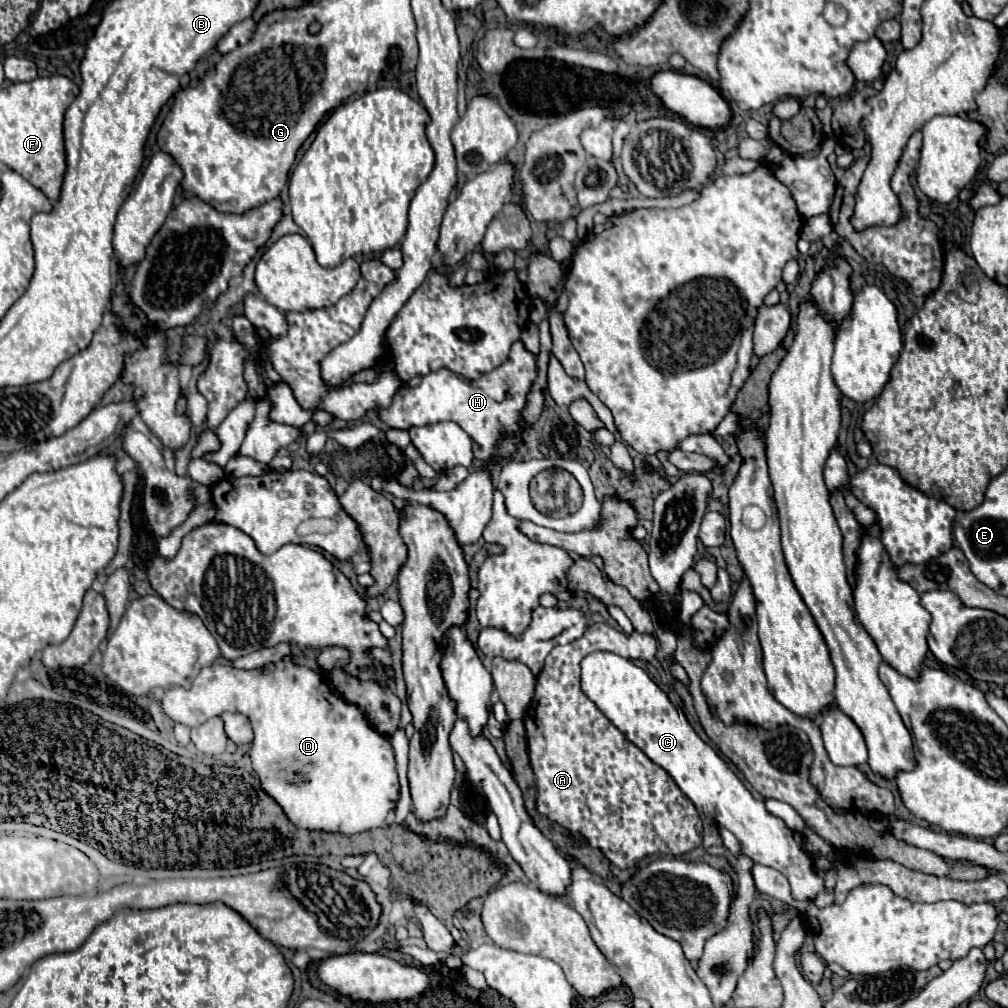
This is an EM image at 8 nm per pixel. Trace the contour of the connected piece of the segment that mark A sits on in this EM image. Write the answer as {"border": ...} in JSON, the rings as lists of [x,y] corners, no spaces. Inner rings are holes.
{"border":[[[604,622],[590,624],[582,638],[556,646],[538,674],[536,692],[524,716],[530,766],[536,776],[536,806],[538,812],[562,828],[582,834],[592,848],[598,848],[610,864],[618,868],[630,868],[648,854],[682,856],[702,840],[702,820],[694,804],[682,794],[672,776],[654,764],[640,748],[624,738],[624,734],[586,698],[580,688],[580,662],[586,654],[596,650],[608,650],[628,660],[652,660],[658,650],[658,640],[652,634],[632,632],[630,636]]]}

